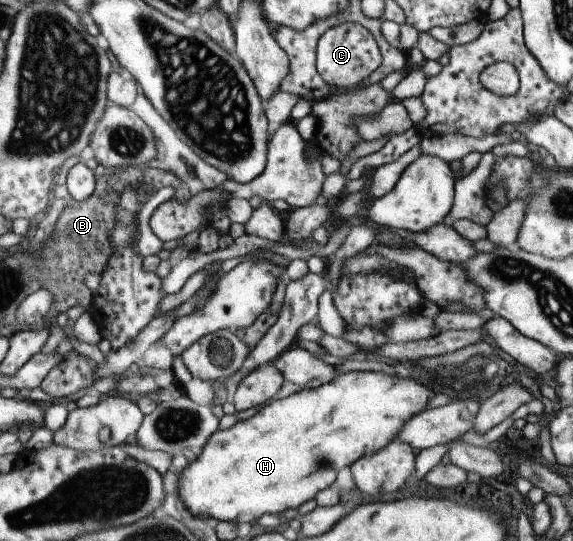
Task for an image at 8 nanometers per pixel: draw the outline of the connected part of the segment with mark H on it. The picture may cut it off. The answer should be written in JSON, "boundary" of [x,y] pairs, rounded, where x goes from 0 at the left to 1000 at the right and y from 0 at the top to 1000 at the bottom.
{"boundary":[[[653,686],[604,688],[588,693],[550,717],[532,717],[531,721],[513,725],[492,738],[473,741],[468,749],[459,750],[454,760],[426,774],[426,778],[410,780],[400,793],[377,795],[363,808],[363,815],[360,815],[342,848],[314,871],[307,915],[311,915],[314,930],[325,937],[325,945],[328,945],[332,952],[356,957],[370,969],[384,963],[401,963],[401,967],[408,965],[412,969],[440,969],[454,952],[461,952],[461,948],[478,948],[478,952],[482,952],[482,948],[492,948],[492,945],[499,945],[499,941],[517,941],[525,930],[548,922],[550,915],[558,906],[572,902],[581,893],[586,874],[590,874],[597,863],[607,863],[614,852],[620,854],[637,841],[656,837],[660,830],[670,826],[670,823],[677,823],[686,811],[691,811],[695,797],[702,793],[702,786],[705,786],[719,767],[740,760],[745,741],[754,734],[757,734],[754,717],[736,712],[736,708],[716,697],[677,693]]]}

